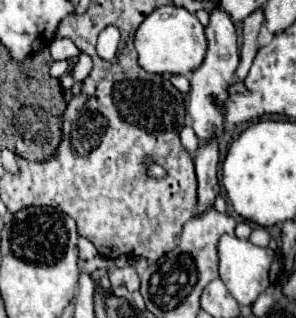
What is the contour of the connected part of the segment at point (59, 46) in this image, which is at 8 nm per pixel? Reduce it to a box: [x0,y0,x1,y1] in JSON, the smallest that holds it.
[50,38,80,60]

